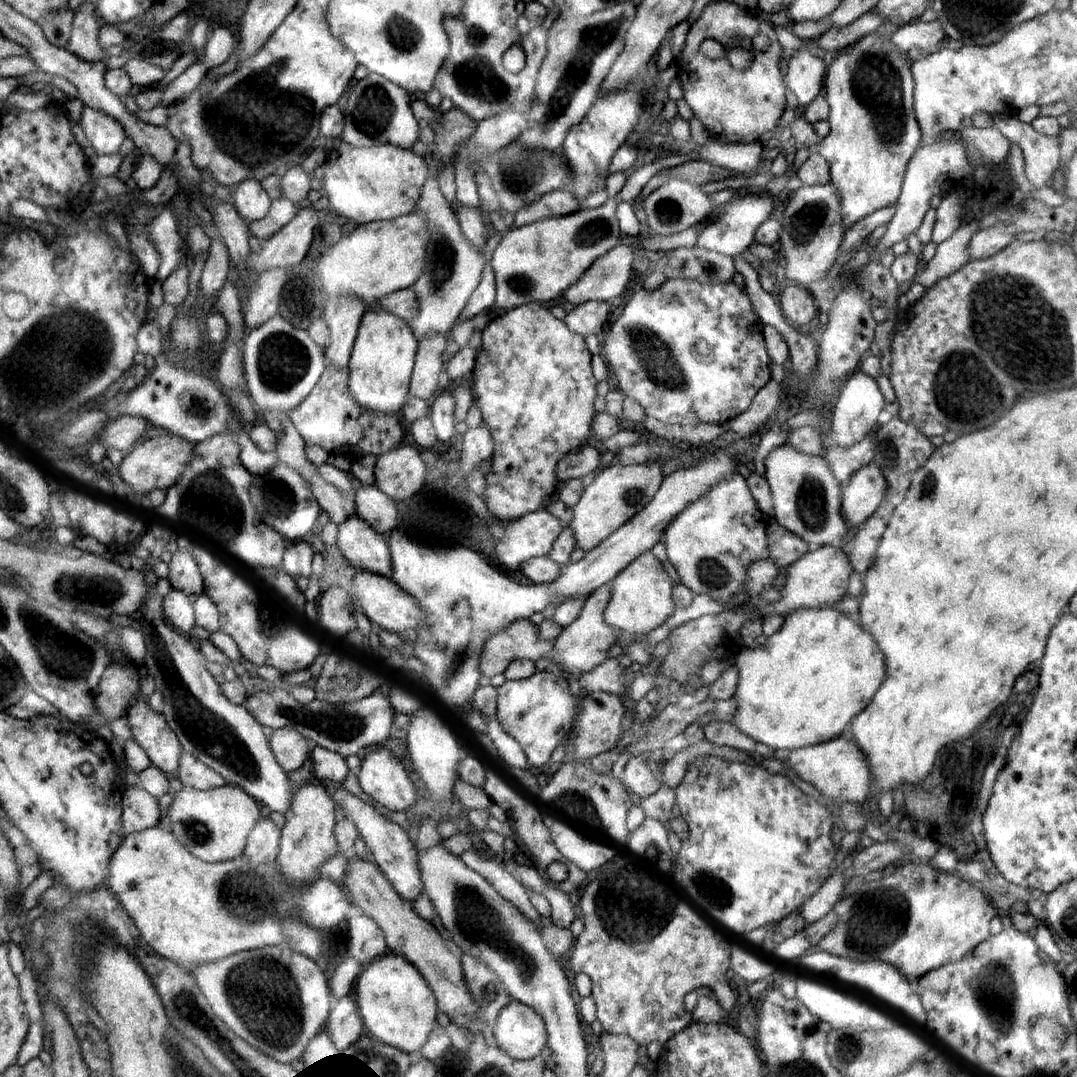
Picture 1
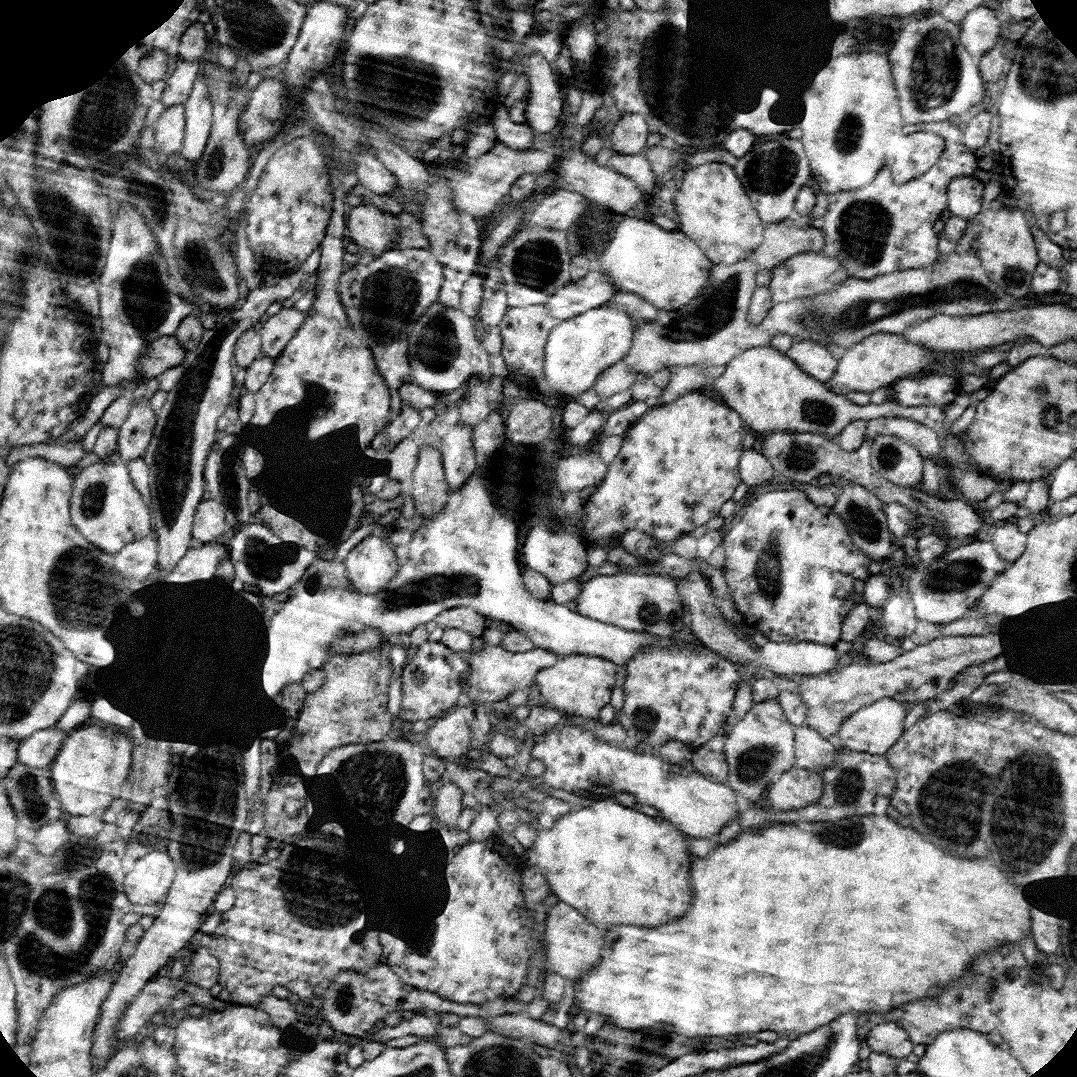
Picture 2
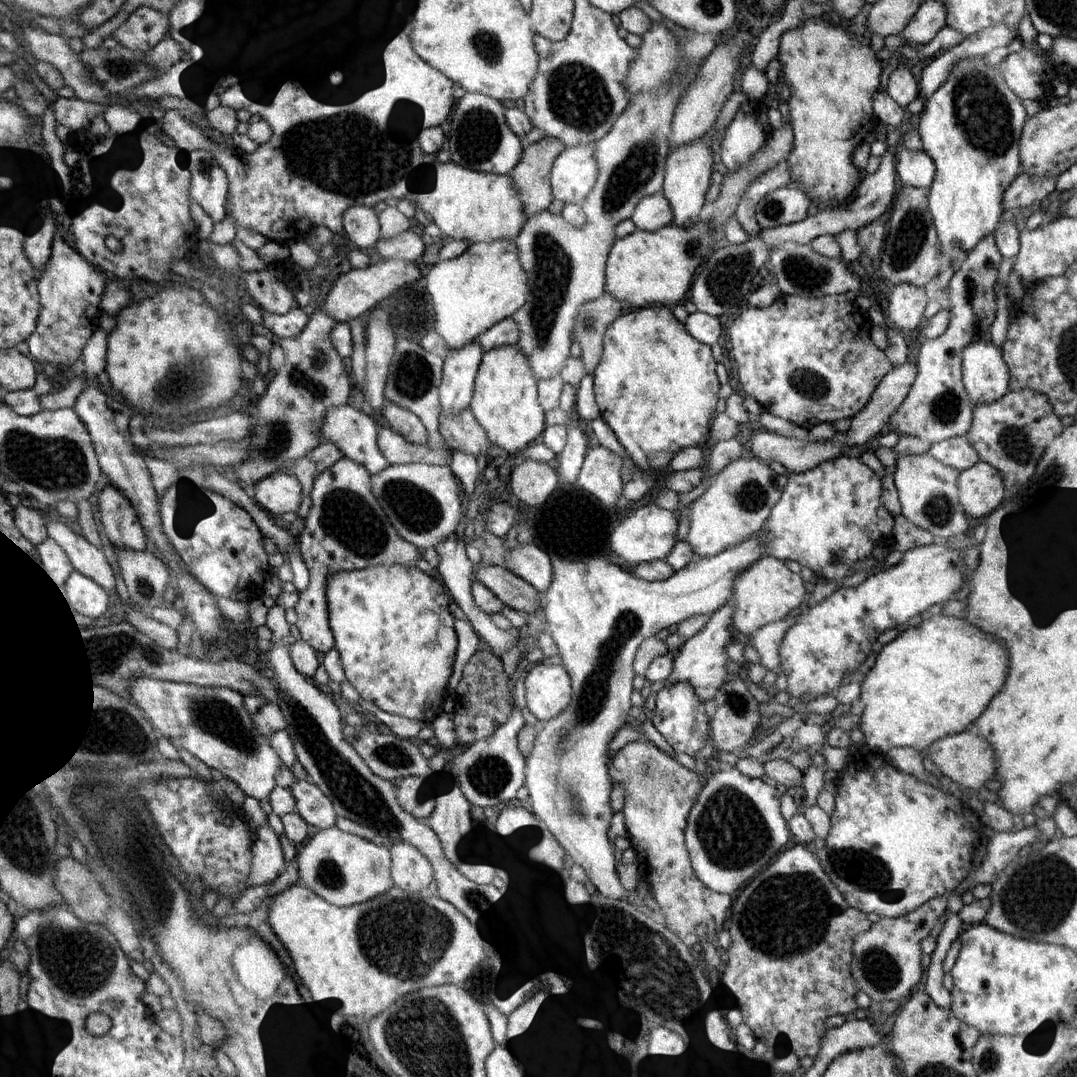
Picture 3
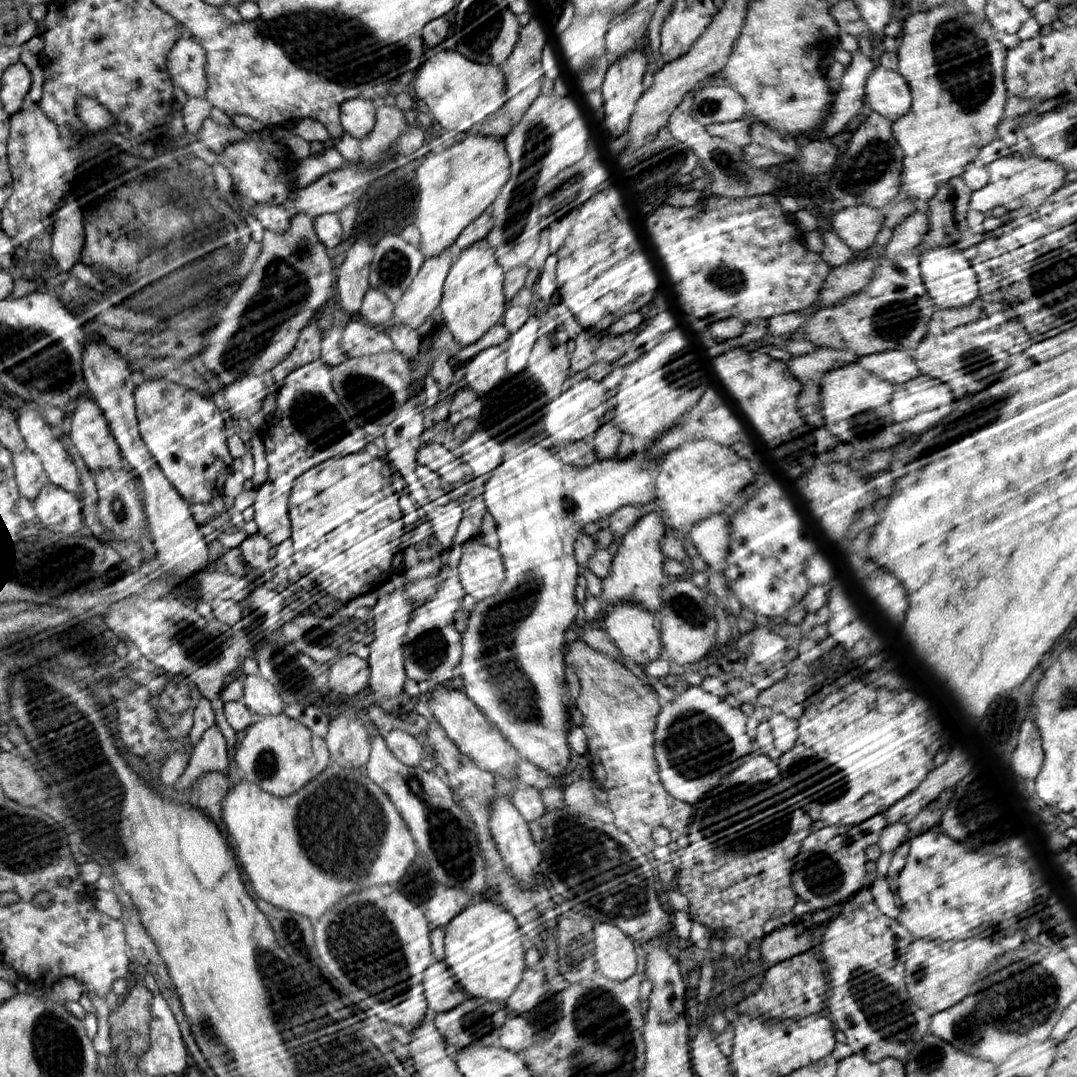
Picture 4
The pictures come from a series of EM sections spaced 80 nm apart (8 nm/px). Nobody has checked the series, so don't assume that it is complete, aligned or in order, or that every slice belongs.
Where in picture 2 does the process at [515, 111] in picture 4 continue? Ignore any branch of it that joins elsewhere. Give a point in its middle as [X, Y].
[780, 243]

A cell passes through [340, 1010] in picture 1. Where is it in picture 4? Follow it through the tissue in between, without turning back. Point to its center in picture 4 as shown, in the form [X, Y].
[443, 993]

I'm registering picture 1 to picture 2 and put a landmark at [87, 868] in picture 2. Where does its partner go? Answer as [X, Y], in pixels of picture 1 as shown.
[466, 1073]

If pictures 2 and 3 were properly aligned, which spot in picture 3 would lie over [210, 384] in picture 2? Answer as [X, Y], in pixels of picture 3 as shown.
[311, 713]

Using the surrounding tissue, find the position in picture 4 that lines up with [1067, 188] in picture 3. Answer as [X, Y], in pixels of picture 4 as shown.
[1048, 124]

